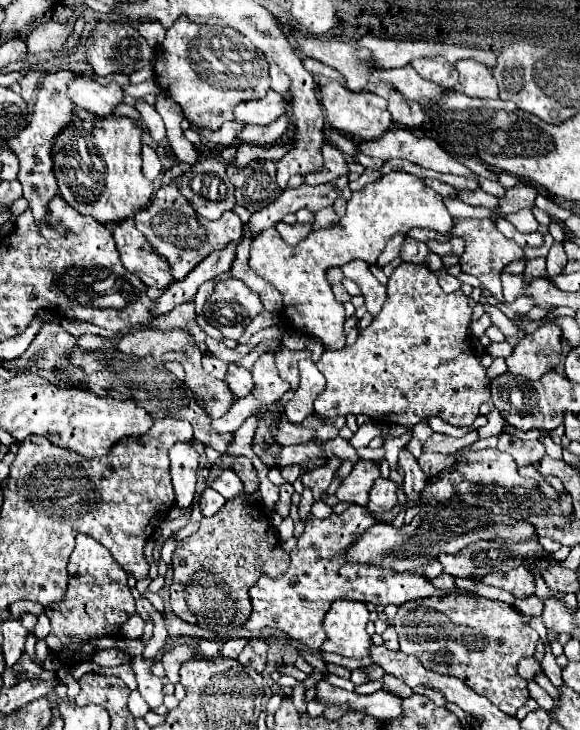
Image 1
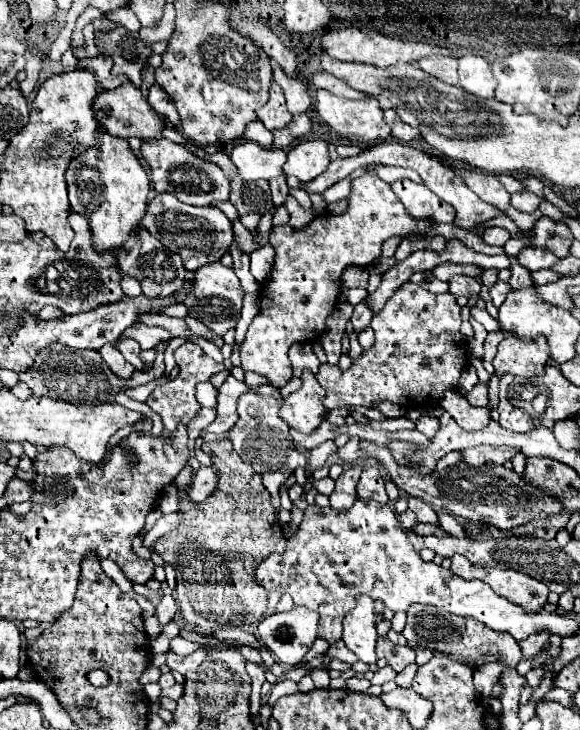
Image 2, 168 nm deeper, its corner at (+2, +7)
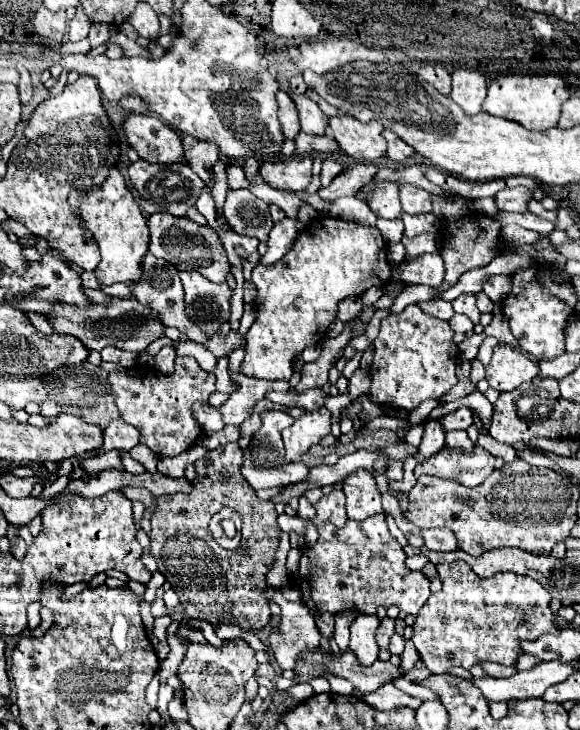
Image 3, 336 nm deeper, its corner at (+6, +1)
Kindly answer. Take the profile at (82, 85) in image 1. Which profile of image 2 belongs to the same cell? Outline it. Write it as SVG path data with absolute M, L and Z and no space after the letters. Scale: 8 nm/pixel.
M125 82L113 90L99 90L95 96L95 102L93 102L93 112L95 112L95 118L99 120L99 124L109 134L115 134L119 138L131 138L131 136L159 138L161 128L165 126L161 122L161 118L157 116L157 112L149 106L149 102L143 98L143 94L131 82Z

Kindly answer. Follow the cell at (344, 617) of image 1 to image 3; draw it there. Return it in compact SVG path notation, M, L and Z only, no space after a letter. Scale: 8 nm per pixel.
M359 614L351 624L349 650L363 664L371 664L377 660L377 654L379 654L379 644L375 640L377 628L379 628L379 618L373 614Z

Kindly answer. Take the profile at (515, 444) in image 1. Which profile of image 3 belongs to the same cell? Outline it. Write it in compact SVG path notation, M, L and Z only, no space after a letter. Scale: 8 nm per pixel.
M477 446L469 453L459 449L443 448L439 454L417 464L415 478L423 474L437 478L455 478L457 482L463 482L463 486L473 488L483 484L493 470L495 470L495 458L481 446Z

